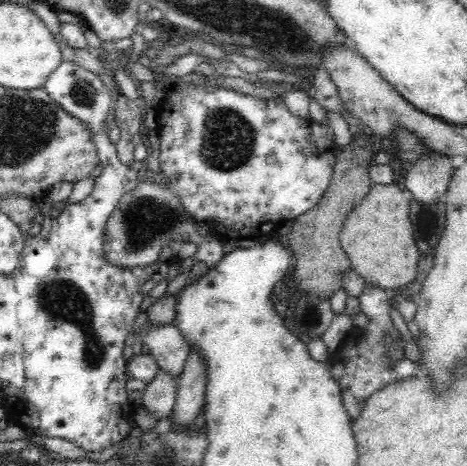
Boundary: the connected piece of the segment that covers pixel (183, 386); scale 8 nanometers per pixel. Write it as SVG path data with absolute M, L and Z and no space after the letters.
M196 348L191 349L184 367L184 372L176 383L178 391L171 413L175 427L188 427L193 423L204 405L206 392L206 366Z

